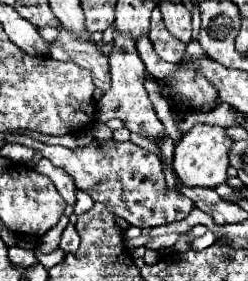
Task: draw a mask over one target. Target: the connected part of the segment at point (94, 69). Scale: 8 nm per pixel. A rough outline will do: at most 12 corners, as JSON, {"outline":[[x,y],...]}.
{"outline":[[69,32],[59,34],[49,54],[55,60],[75,62],[91,70],[97,88],[111,84],[105,56],[73,40]]}

